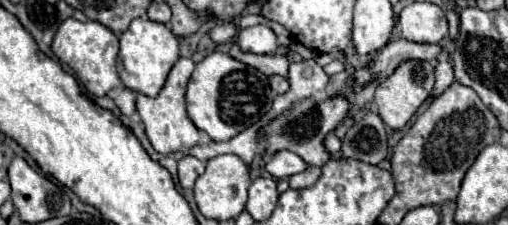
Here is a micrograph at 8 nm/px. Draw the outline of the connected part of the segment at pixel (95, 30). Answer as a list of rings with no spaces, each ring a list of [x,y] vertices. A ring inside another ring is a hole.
[[[69,17],[61,23],[61,27],[55,33],[53,45],[51,45],[55,57],[63,63],[67,63],[79,81],[85,85],[85,89],[91,95],[107,95],[107,91],[121,85],[117,75],[117,53],[119,53],[119,37],[105,25],[97,21],[77,21]]]

